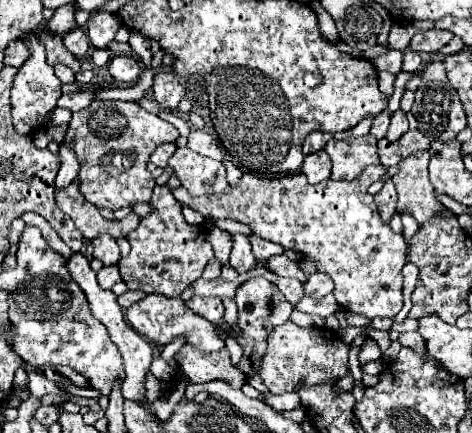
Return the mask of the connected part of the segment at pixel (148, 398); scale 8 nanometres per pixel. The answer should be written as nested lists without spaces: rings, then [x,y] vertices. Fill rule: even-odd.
[[[151,370],[147,372],[145,376],[145,402],[147,404],[153,404],[155,400],[161,398],[161,386],[159,386],[159,380],[151,374]]]

